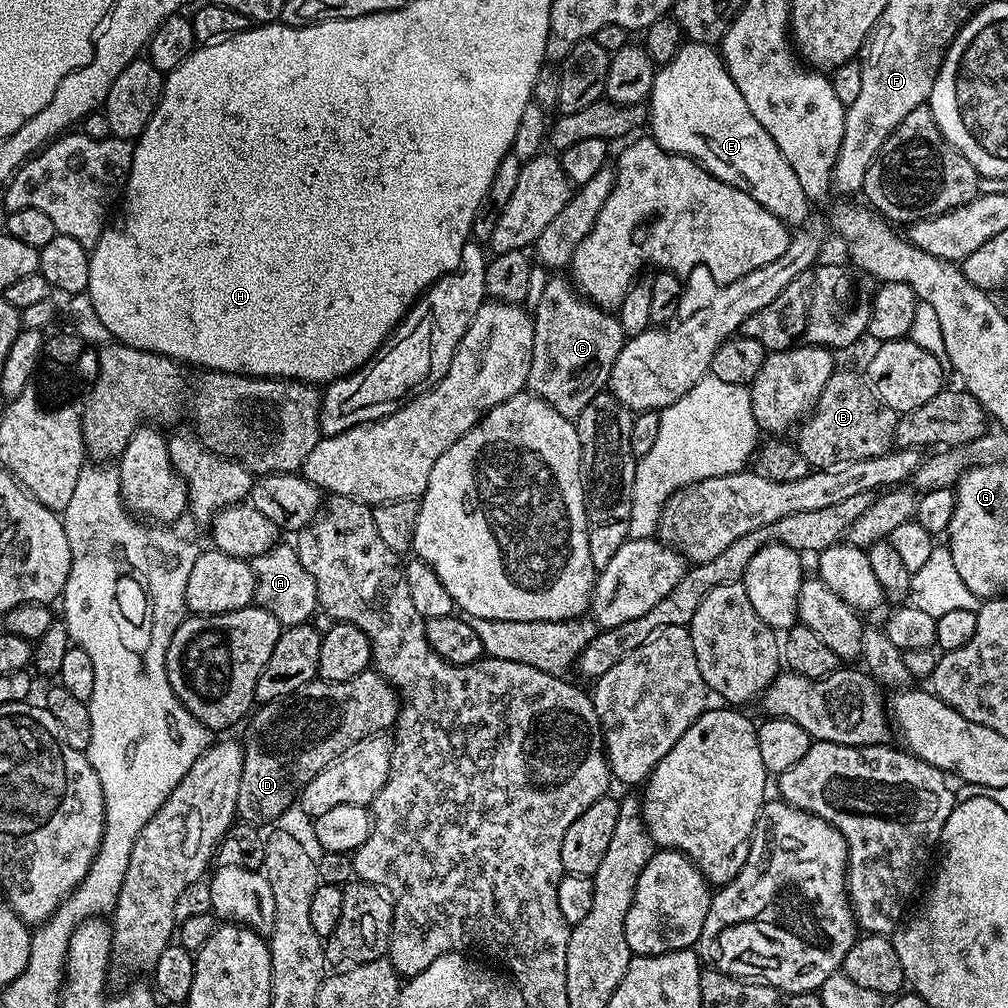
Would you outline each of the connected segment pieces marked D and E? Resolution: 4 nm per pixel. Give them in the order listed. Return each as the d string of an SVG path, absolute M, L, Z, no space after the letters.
M369 670L346 682L326 682L317 678L302 686L292 696L260 704L247 721L248 733L242 736L244 761L242 784L238 786L237 817L244 822L261 822L282 815L294 804L292 784L304 785L310 778L314 778L314 774L318 774L318 770L350 750L350 746L362 742L368 736L387 733L396 723L401 703L396 689L379 672Z
M681 43L678 54L674 54L670 62L659 65L646 101L646 124L652 127L651 139L656 140L662 150L697 160L714 178L750 194L754 202L766 206L782 223L795 226L807 218L810 201L794 170L790 170L790 162L782 158L782 150L774 146L774 138L762 130L762 122L758 122L750 106L746 106L746 98L742 98L738 86L734 86L734 78L730 78L724 68L724 57L713 45Z

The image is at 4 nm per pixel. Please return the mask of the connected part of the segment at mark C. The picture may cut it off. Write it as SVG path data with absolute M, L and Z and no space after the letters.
M552 274L534 309L532 325L534 350L527 391L550 402L558 414L569 418L580 416L590 398L605 391L610 370L614 370L614 358L624 348L626 337L619 315L581 296L567 275Z

